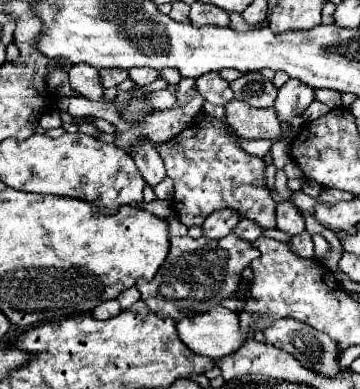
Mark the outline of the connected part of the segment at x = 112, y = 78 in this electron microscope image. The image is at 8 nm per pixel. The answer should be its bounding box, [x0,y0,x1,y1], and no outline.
[100,67,130,89]

